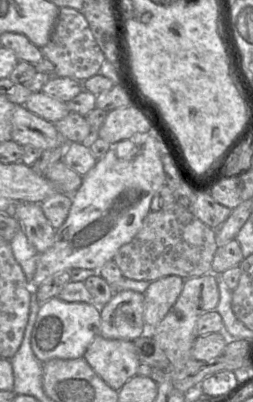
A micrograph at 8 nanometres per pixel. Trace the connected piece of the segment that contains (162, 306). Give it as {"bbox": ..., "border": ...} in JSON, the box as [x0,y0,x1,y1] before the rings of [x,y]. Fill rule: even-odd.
{"bbox":[144,275,184,330],"border":[[[176,275],[151,281],[144,293],[144,321],[148,330],[155,328],[173,307],[182,292],[184,281]]]}

